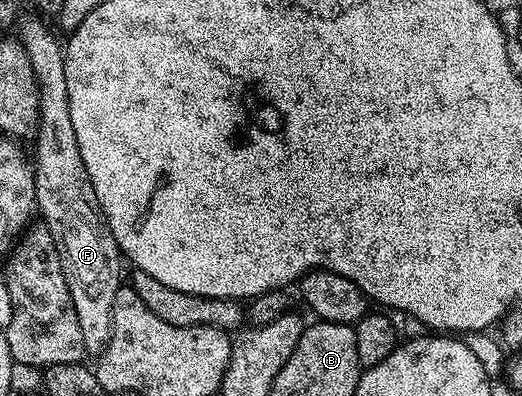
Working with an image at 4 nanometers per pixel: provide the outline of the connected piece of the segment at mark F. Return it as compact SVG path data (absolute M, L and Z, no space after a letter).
M40 16L25 17L18 22L17 39L23 44L25 55L29 55L29 63L33 63L33 75L37 79L39 88L39 123L33 134L35 204L38 215L40 213L43 216L40 217L42 224L46 225L47 230L53 235L53 243L59 252L61 271L65 271L65 283L69 287L69 299L73 299L73 311L77 311L77 323L81 327L83 348L88 354L98 355L106 349L111 338L113 299L117 299L117 291L121 287L122 281L119 280L123 277L125 261L119 252L117 239L113 239L106 221L103 220L103 212L99 210L97 195L89 179L89 171L85 171L85 163L81 159L81 147L77 147L77 131L73 131L73 119L69 119L69 91L67 90L64 46L47 30Z

